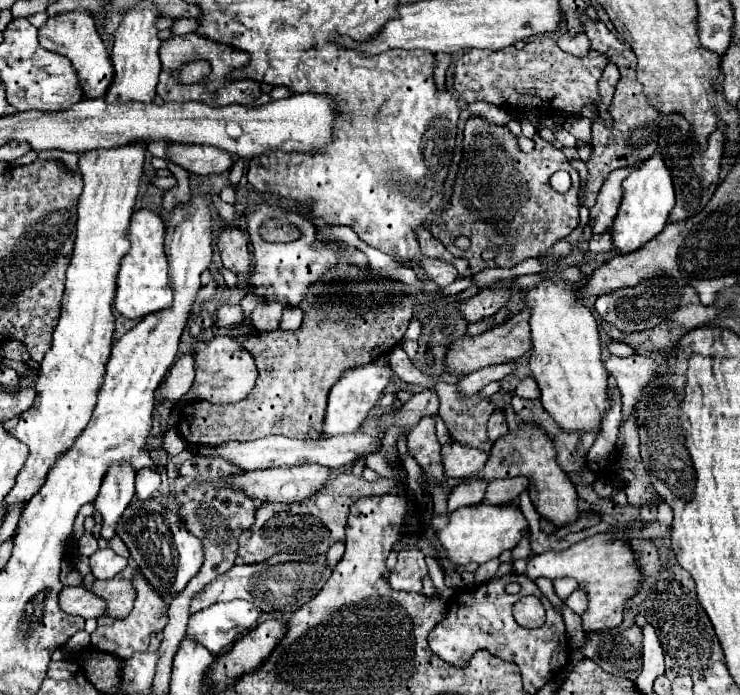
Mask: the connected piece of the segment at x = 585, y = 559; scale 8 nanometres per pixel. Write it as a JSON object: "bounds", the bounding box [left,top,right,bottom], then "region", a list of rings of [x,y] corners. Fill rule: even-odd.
{"bounds":[526,532,642,632],"region":[[[602,532],[584,538],[578,544],[572,544],[568,550],[562,552],[544,552],[540,556],[532,556],[526,566],[526,576],[530,580],[536,580],[540,576],[544,578],[574,578],[578,580],[580,588],[586,590],[590,608],[582,616],[582,624],[586,632],[614,628],[622,620],[624,604],[628,598],[636,596],[642,584],[642,570],[638,566],[638,556],[630,548],[628,538],[618,538],[612,532]]]}

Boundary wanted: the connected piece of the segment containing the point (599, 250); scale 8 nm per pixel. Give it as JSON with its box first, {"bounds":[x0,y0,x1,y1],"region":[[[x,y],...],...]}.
{"bounds":[590,230,614,254],"region":[[[608,230],[590,240],[590,252],[594,252],[594,254],[606,254],[612,250],[614,250],[614,244],[612,244],[612,236]]]}

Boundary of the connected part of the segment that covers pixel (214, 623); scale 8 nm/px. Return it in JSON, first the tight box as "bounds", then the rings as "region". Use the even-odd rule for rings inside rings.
{"bounds":[188,600,260,656],"region":[[[246,600],[218,602],[188,620],[188,636],[204,644],[214,656],[228,650],[238,634],[256,624],[260,610]]]}

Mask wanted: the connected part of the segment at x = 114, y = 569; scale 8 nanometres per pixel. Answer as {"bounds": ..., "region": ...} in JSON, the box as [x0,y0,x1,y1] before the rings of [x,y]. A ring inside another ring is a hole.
{"bounds":[90,548,128,578],"region":[[[102,548],[90,556],[90,570],[92,570],[94,578],[114,578],[126,566],[128,566],[128,560],[118,556],[110,548]]]}

